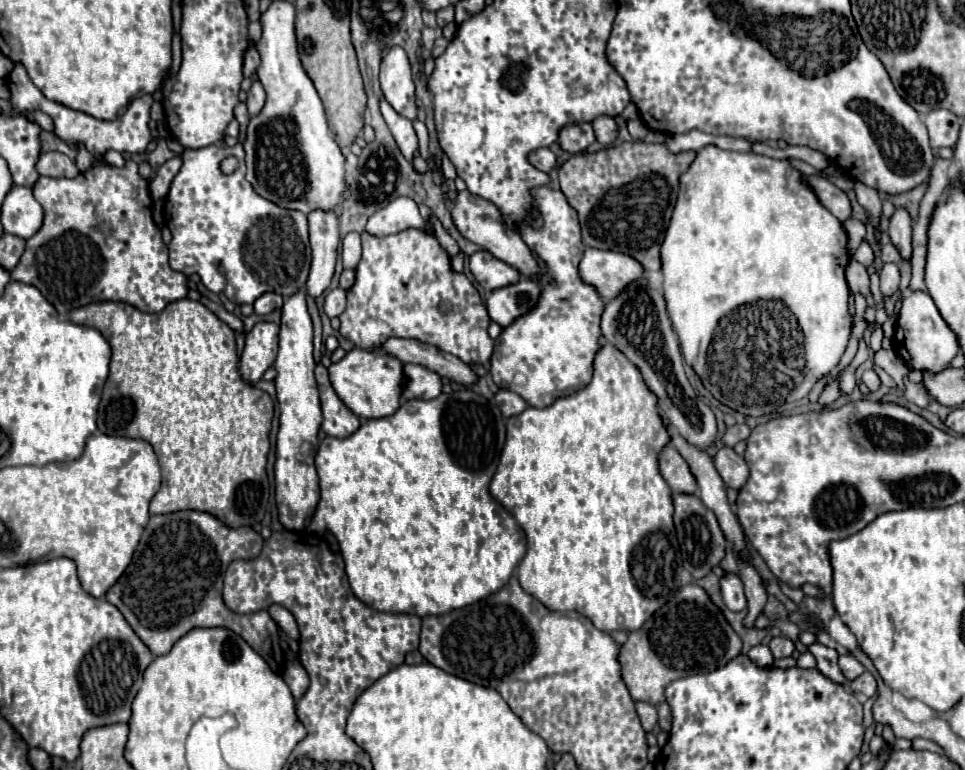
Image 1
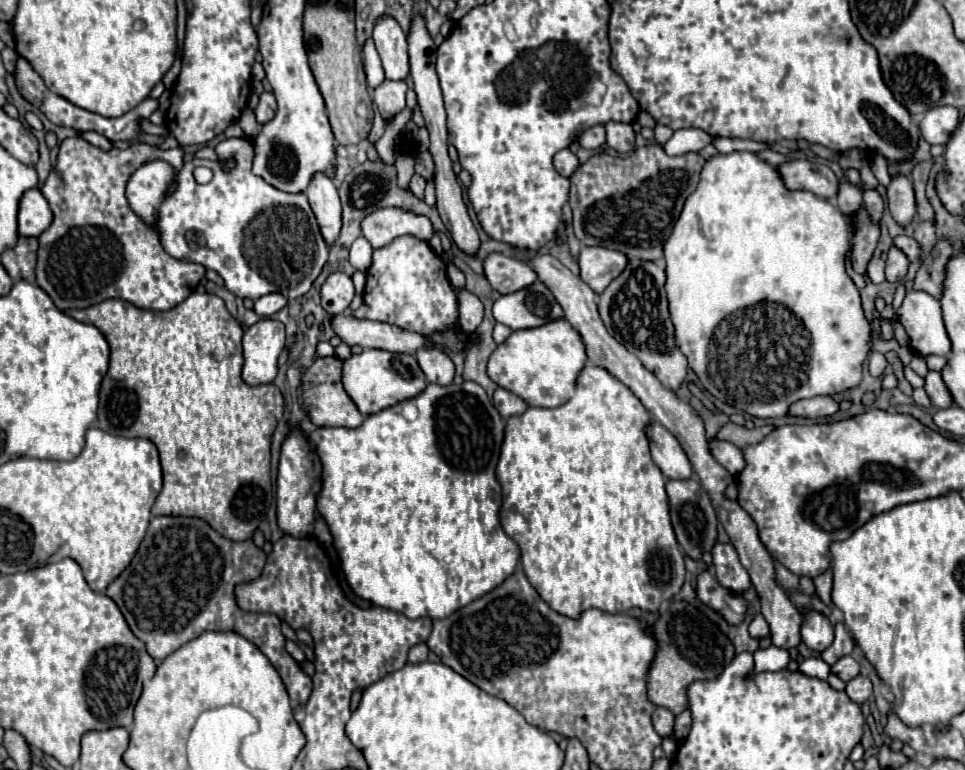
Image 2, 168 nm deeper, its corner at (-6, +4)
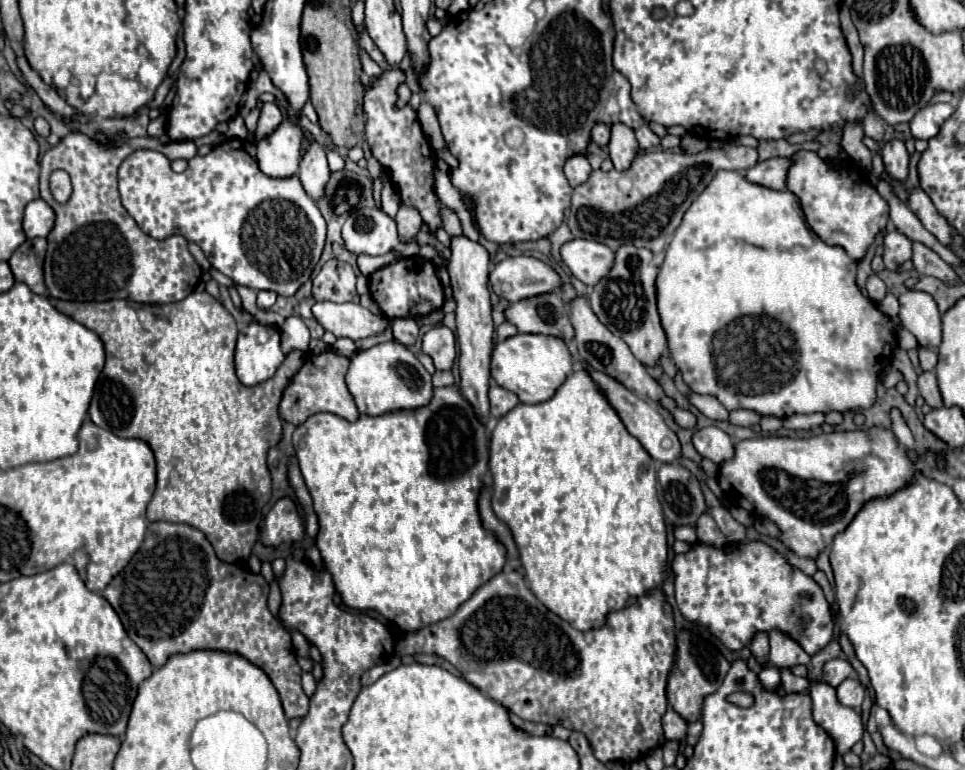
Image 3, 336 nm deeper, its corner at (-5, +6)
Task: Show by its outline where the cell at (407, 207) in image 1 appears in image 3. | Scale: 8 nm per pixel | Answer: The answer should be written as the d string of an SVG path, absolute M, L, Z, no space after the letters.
M359 208L343 226L345 246L355 254L387 254L399 252L401 256L417 256L417 238L405 242L397 232L395 218L387 216L381 208Z

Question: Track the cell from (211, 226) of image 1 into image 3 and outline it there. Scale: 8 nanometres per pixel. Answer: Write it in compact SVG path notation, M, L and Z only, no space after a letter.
M231 138L231 140L225 140L223 144L215 146L207 156L195 156L189 160L189 166L185 172L177 174L171 170L171 162L167 156L163 156L161 152L155 152L155 150L135 150L119 168L119 192L121 192L121 202L125 206L125 210L131 214L131 218L139 224L139 228L153 236L155 240L165 240L173 234L181 234L185 236L187 240L195 242L203 254L207 256L207 260L211 262L213 268L217 268L219 272L223 272L225 276L229 276L235 284L239 286L247 286L247 288L253 288L253 290L273 290L277 292L279 296L291 296L295 294L311 276L313 268L317 266L319 258L321 258L321 252L323 252L323 246L325 246L325 232L327 232L327 226L325 226L325 218L321 216L317 204L313 204L313 200L309 200L309 196L305 194L301 182L297 176L289 178L289 180L273 180L269 176L265 176L255 158L249 154L249 152L255 152L255 144L249 142L249 140L239 140L239 138Z

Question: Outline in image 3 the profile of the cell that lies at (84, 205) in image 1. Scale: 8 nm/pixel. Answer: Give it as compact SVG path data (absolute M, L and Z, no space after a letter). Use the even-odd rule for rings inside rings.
M69 132L57 146L53 146L51 150L47 150L45 156L41 158L41 178L39 178L39 184L41 184L41 198L43 198L43 200L53 208L53 212L55 212L55 226L53 226L51 234L47 236L49 246L47 246L45 266L43 266L43 270L45 270L45 286L47 286L47 294L49 294L51 298L57 298L57 300L77 300L77 302L103 302L103 300L113 300L113 298L125 298L125 300L133 300L133 302L165 304L165 302L179 302L179 300L183 300L185 296L189 296L189 294L195 290L195 286L197 286L197 282L199 282L199 278L201 278L201 268L199 268L199 264L195 262L195 258L191 256L191 252L189 252L189 248L187 248L187 240L185 240L183 236L169 236L169 240L163 240L163 242L153 240L151 236L147 236L145 232L141 232L141 228L135 224L135 220L133 220L133 218L123 210L123 206L121 206L119 190L117 190L117 168L119 168L119 164L121 164L131 152L135 152L135 150L139 150L139 148L157 150L157 152L165 154L169 160L177 160L177 158L189 160L189 158L193 158L193 156L197 154L197 146L195 146L193 142L189 142L189 140L187 140L187 142L169 142L169 144L161 144L157 138L129 138L129 140L121 142L119 146L115 146L115 144L97 142L97 140L93 140L93 138L89 138L89 136L81 134L81 132ZM53 170L65 170L65 172L71 176L73 194L71 194L71 198L69 198L67 204L55 202L55 198L53 198L51 192L49 192L49 176L51 176Z

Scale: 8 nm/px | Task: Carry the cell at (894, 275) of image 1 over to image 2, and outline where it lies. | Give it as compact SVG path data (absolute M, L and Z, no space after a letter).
M890 246L888 250L888 258L886 258L886 280L888 282L900 282L906 272L908 272L908 258L906 254L896 248L896 246Z

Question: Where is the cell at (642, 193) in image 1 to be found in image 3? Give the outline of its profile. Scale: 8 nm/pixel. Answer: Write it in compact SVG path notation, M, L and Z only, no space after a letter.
M725 144L719 150L707 148L697 154L657 150L637 156L627 170L593 170L589 180L573 190L573 204L567 218L569 230L575 238L595 240L613 250L631 244L659 254L669 244L691 202L717 170L749 170L757 162L759 154L755 148Z

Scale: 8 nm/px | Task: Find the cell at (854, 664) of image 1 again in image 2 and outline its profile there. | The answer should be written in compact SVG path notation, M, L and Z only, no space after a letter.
M844 656L844 658L840 658L836 664L832 664L832 672L834 672L842 682L848 682L848 680L852 680L854 676L858 676L860 666L858 666L858 662L856 662L852 656Z

